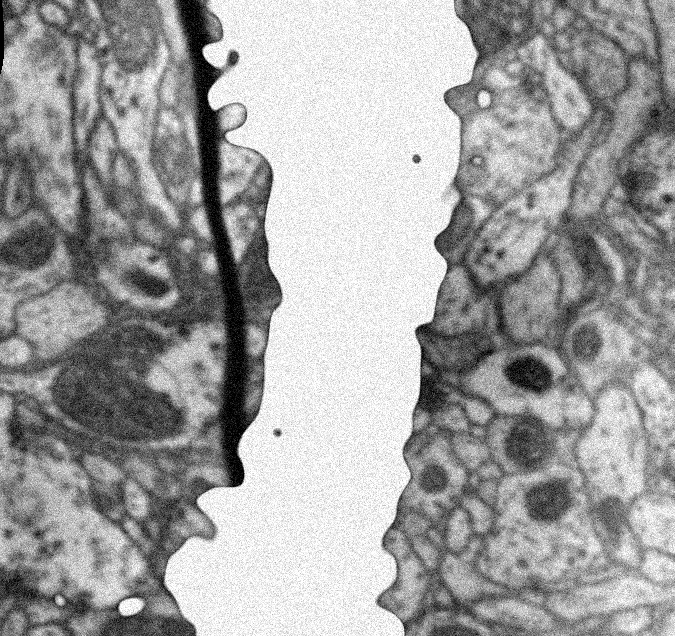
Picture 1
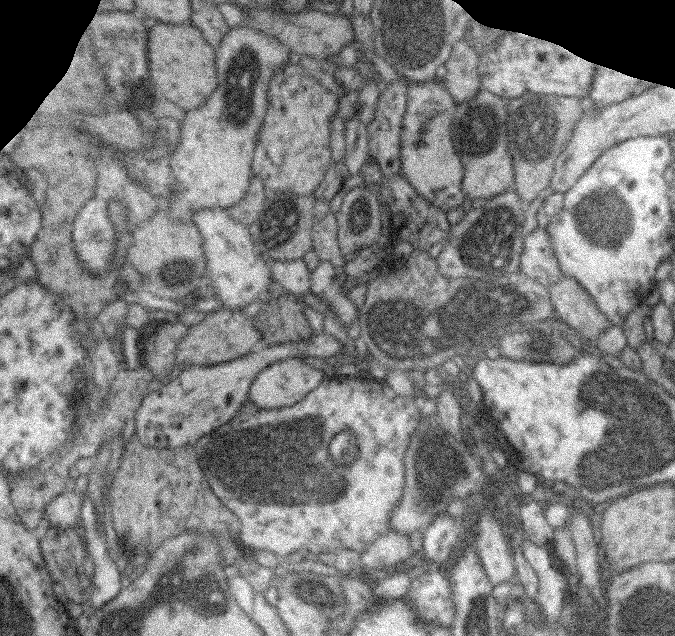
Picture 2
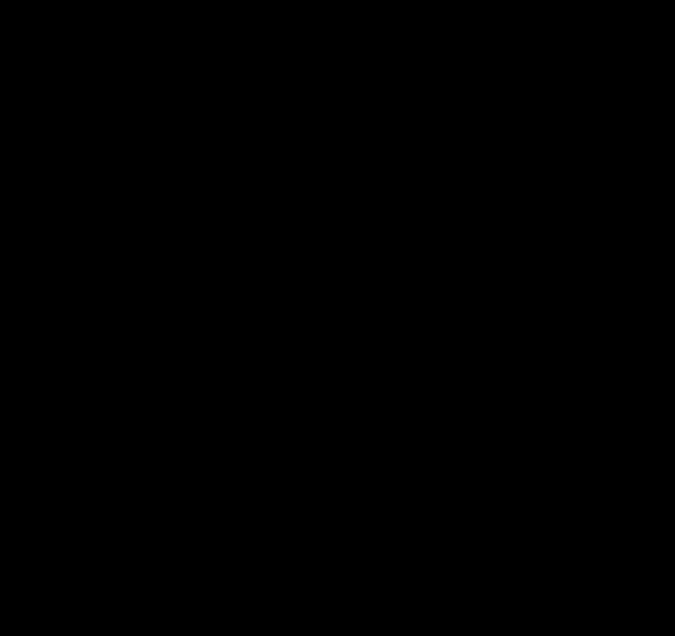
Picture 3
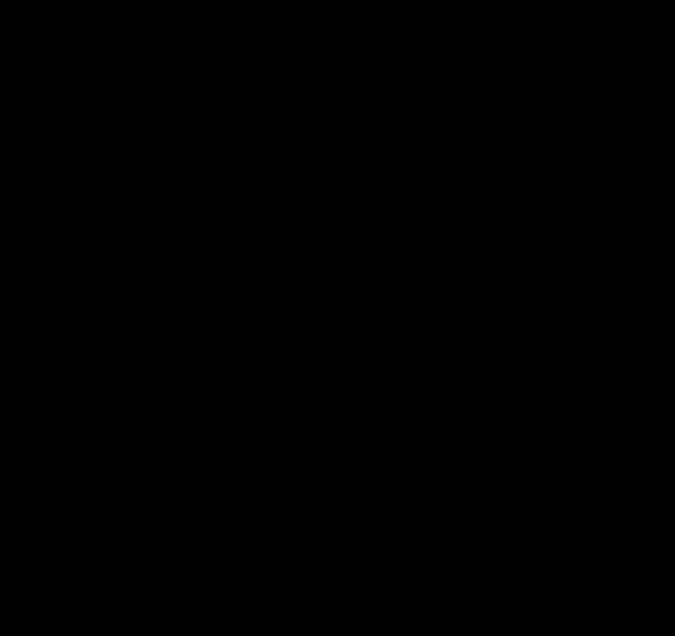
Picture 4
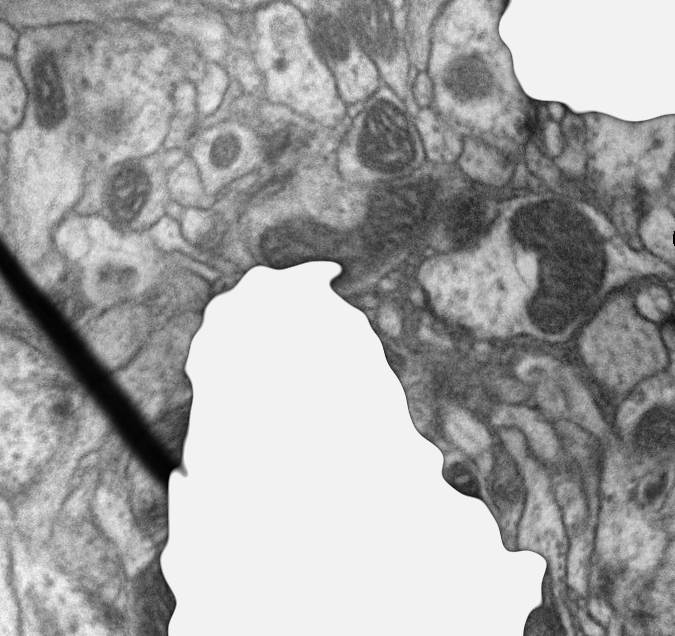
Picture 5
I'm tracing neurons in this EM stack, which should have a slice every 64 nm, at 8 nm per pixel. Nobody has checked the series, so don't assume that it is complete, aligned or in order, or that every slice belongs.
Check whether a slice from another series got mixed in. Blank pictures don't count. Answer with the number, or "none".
none

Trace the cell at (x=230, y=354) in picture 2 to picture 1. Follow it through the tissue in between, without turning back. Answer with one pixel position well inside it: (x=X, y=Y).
(x=527, y=304)

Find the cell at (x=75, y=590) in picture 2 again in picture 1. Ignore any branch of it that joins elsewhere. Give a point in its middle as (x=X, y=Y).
(x=597, y=62)

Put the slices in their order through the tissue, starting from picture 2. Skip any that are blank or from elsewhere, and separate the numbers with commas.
2, 5, 1

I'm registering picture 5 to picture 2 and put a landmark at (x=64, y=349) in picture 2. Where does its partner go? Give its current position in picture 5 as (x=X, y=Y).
(x=39, y=370)

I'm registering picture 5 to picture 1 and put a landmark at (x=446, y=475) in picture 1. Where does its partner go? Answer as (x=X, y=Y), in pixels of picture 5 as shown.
(x=210, y=155)

